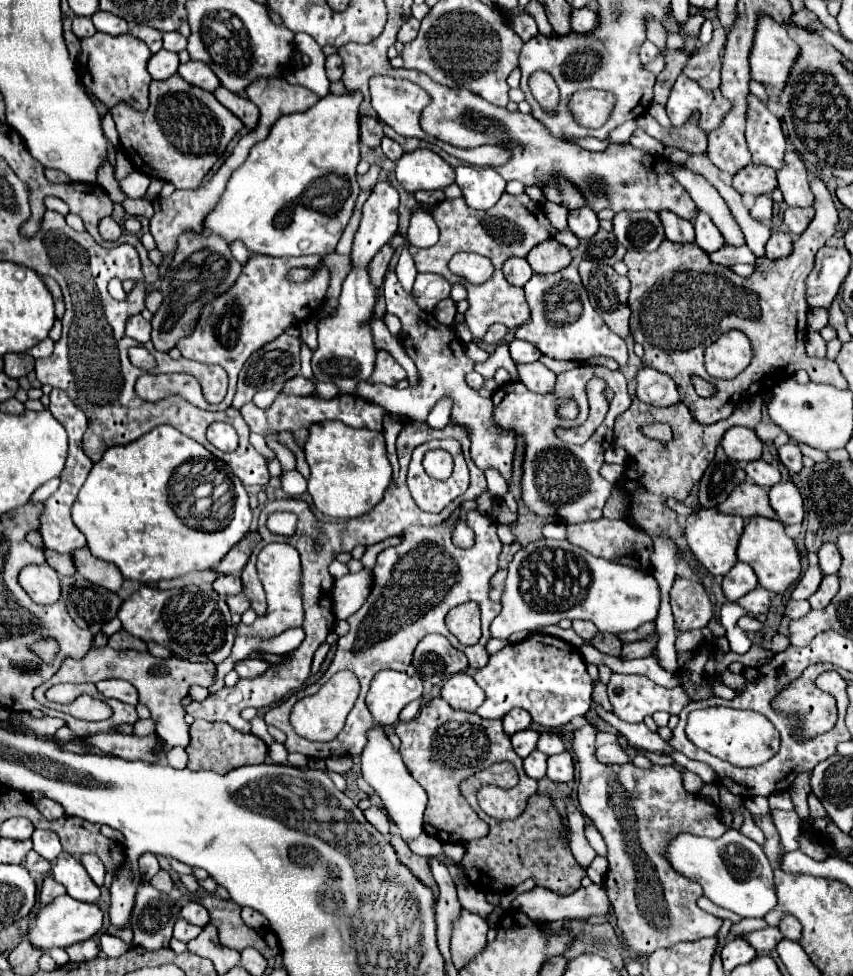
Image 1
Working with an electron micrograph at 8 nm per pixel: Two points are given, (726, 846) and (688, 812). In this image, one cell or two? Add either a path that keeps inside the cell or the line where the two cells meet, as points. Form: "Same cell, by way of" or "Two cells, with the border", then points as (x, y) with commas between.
Two cells, with the border (703, 895), (702, 886), (680, 874), (670, 864), (667, 857), (667, 847), (672, 843), (672, 840), (685, 833), (718, 839), (729, 830)

